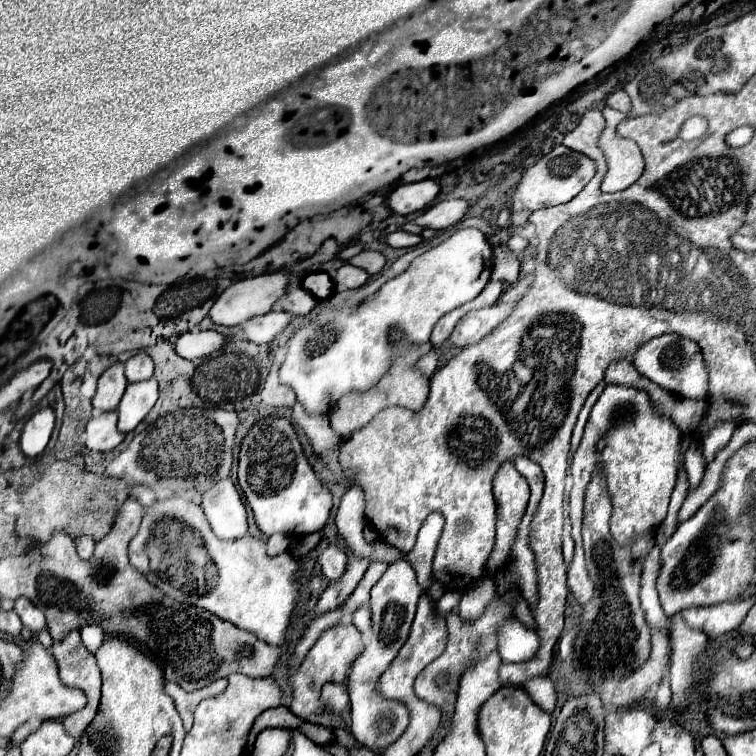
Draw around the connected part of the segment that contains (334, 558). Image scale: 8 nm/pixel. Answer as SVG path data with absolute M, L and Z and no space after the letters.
M329 545L319 555L319 565L321 565L321 569L323 569L323 573L325 573L325 577L329 581L337 581L343 575L345 567L347 567L347 555L345 555L345 551L341 547Z

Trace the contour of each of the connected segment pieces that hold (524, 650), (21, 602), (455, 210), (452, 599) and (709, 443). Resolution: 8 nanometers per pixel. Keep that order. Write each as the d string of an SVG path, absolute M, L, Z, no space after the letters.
M505 617L503 621L499 621L497 643L499 643L501 659L511 663L531 659L539 647L537 633L521 625L515 617Z
M25 597L15 599L13 611L21 617L23 625L25 625L25 627L29 627L33 633L37 633L37 631L41 631L41 629L45 629L45 627L47 627L43 611L41 611L41 609L37 609L37 607L35 607L29 599L25 599Z
M447 199L433 203L423 215L415 219L415 225L423 229L445 229L463 219L467 203L463 199Z
M447 591L447 593L437 601L437 605L435 605L435 607L437 607L437 613L439 613L439 615L451 613L451 609L457 607L459 599L461 599L461 593L459 593L459 591Z
M719 423L719 425L703 439L703 459L705 459L705 465L711 463L711 459L715 459L715 455L729 443L733 429L735 429L733 423Z

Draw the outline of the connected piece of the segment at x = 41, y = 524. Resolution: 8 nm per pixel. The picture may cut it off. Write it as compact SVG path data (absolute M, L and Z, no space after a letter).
M57 461L43 471L43 477L21 491L23 511L17 515L15 533L19 537L29 537L41 543L47 541L49 535L53 535L55 531L65 531L73 539L89 535L99 541L111 529L115 513L127 497L129 485L123 479L95 475L89 471L81 471L75 465L67 465L67 461Z

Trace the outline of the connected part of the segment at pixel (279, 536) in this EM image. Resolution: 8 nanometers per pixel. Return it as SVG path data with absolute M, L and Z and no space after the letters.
M275 533L275 535L271 535L269 541L267 541L267 555L275 557L275 555L279 555L279 553L285 553L287 547L289 547L289 537L283 535L283 533Z

